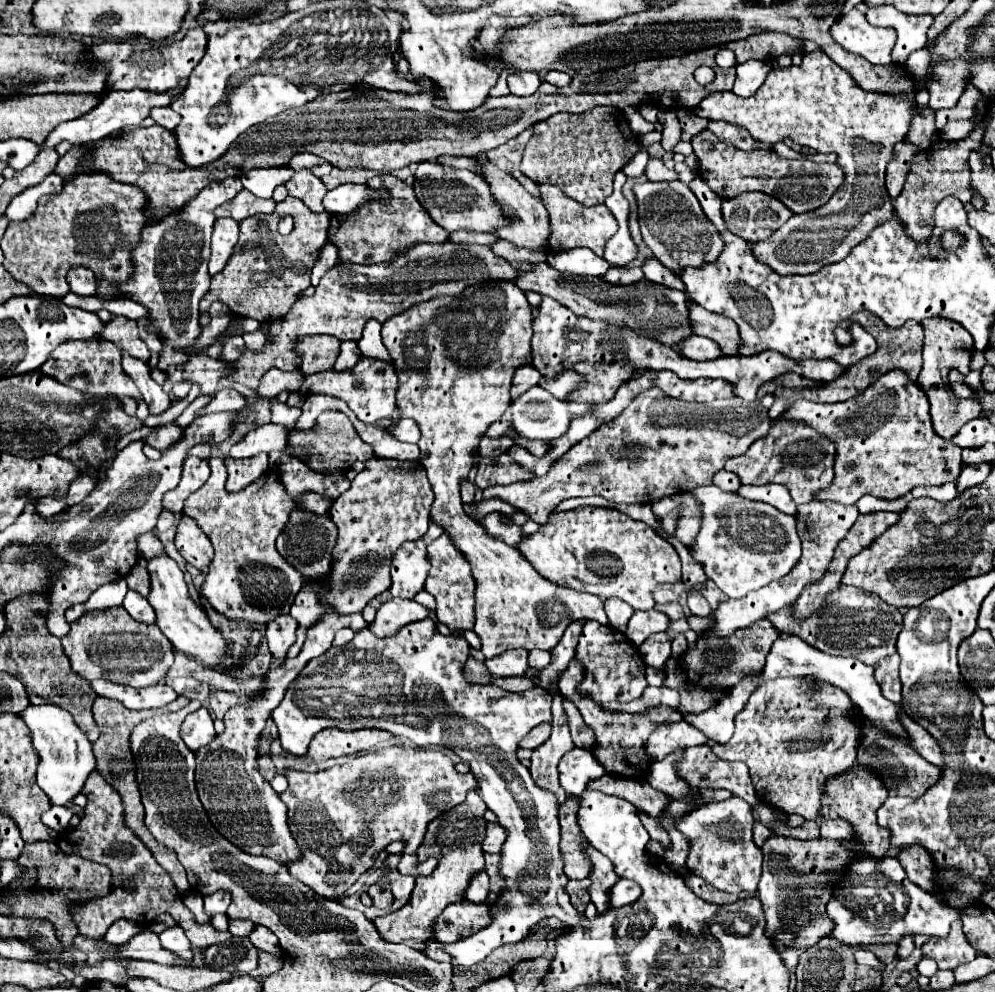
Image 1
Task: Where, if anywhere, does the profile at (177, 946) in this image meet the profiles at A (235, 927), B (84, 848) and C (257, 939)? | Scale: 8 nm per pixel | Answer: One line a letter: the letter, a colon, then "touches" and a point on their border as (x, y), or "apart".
A: apart
B: touches (185, 934)
C: apart

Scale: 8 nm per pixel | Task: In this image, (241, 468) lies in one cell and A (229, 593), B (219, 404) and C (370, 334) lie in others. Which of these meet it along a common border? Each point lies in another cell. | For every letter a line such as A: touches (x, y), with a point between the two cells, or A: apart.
A: touches (245, 486)
B: apart
C: apart

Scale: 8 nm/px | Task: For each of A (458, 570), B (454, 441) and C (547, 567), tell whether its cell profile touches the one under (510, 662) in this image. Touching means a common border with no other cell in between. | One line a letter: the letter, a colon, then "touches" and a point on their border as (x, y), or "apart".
A: apart
B: touches (508, 651)
C: apart

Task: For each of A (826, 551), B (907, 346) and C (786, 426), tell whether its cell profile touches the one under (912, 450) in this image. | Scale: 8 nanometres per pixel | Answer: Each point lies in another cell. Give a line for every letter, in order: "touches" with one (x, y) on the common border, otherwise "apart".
A: touches (834, 502)
B: touches (853, 396)
C: touches (821, 435)

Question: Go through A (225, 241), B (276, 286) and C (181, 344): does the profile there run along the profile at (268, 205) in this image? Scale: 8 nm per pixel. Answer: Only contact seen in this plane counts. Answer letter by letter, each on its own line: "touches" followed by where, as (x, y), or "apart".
A: touches (228, 217)
B: touches (259, 213)
C: touches (225, 202)

